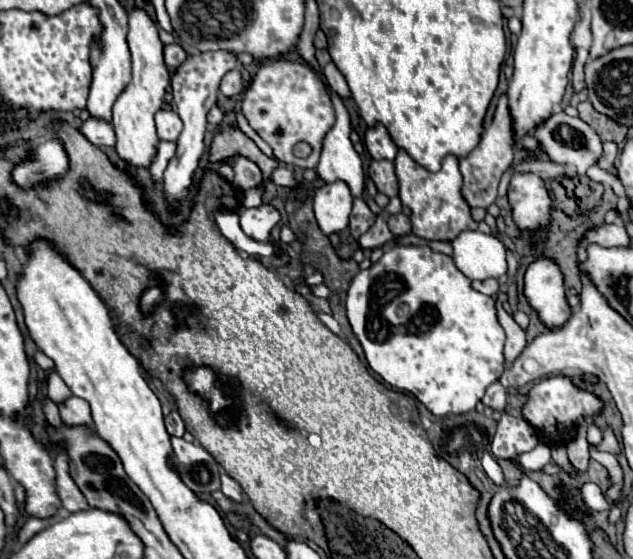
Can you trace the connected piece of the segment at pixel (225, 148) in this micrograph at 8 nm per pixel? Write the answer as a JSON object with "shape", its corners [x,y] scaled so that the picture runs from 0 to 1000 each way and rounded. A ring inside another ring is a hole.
{"shape":[[[362,231],[362,234],[352,234],[336,245],[333,277],[330,277],[333,288],[359,288],[362,281],[371,281],[371,277],[384,277],[384,281],[397,284],[400,292],[406,292],[419,324],[425,324],[428,306],[434,306],[434,299],[438,299],[438,288],[415,277],[406,267],[406,259],[393,245],[387,245],[378,231]]]}

